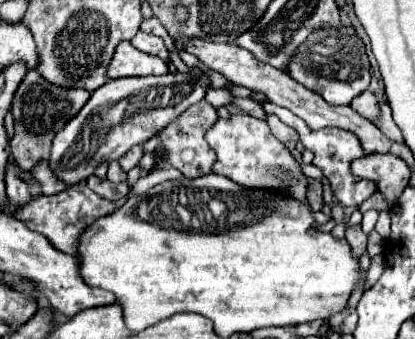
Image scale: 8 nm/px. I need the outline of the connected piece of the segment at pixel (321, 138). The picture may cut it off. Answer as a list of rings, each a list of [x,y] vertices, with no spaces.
[[[265,103],[263,105],[267,113],[275,113],[285,125],[293,127],[299,135],[301,135],[301,143],[315,153],[315,159],[313,159],[313,165],[319,167],[323,171],[323,175],[331,181],[331,187],[333,187],[333,195],[337,201],[341,201],[345,207],[359,207],[365,199],[369,199],[377,187],[375,183],[371,183],[369,179],[359,179],[351,173],[351,161],[355,159],[361,159],[365,157],[367,153],[363,151],[359,139],[349,131],[343,131],[343,129],[337,129],[337,127],[325,127],[325,129],[319,129],[319,131],[313,131],[305,125],[303,119],[299,119],[297,115],[293,115],[289,109],[283,109],[283,107],[275,107],[273,103]]]

